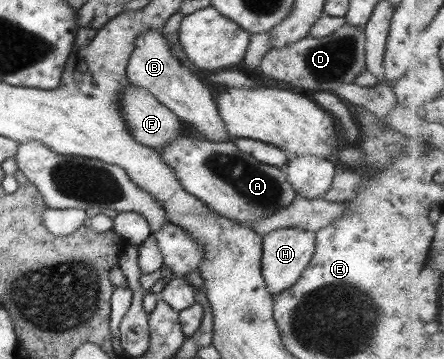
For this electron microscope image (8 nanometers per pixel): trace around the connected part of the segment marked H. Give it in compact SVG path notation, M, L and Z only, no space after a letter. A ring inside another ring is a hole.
M280 227L261 235L260 273L266 284L266 291L274 296L292 287L310 261L314 248L315 232L302 231L299 228Z

